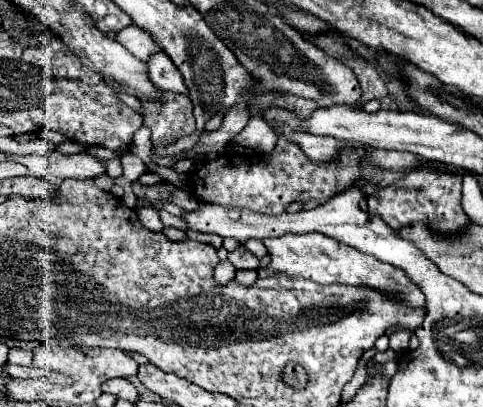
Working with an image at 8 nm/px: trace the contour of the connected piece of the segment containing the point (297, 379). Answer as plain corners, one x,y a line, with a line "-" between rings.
286,365
282,375
284,375
284,381
292,387
304,387
304,383
306,383
306,373
298,365

